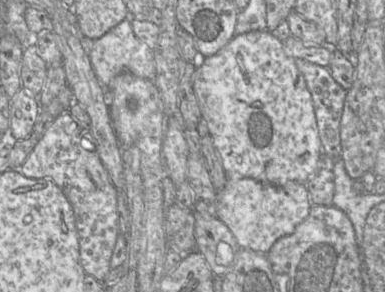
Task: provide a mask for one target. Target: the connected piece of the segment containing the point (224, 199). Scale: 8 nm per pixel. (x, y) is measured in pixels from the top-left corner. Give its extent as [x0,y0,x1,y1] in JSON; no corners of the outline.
[217,175,311,254]

